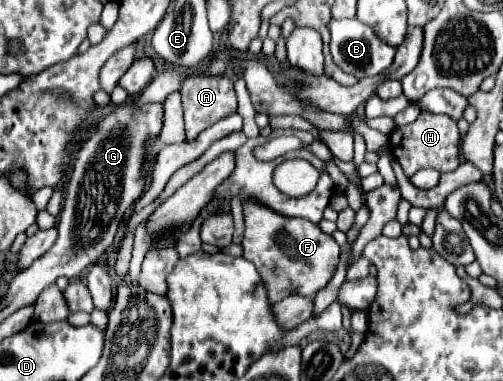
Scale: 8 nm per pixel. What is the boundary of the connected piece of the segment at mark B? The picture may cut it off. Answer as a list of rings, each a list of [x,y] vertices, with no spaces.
[[[332,19],[328,23],[328,31],[330,31],[330,37],[332,37],[330,53],[332,53],[334,63],[340,65],[340,69],[344,73],[354,75],[356,79],[380,75],[394,61],[396,49],[392,45],[388,45],[386,41],[382,41],[368,25],[364,25],[358,19]]]

